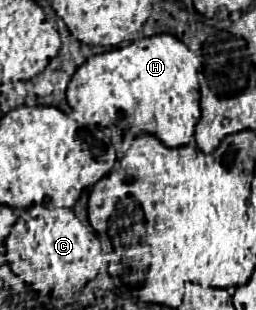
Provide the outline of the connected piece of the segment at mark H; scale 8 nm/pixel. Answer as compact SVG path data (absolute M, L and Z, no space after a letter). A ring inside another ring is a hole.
M159 33L153 37L143 37L127 47L111 49L89 57L73 75L67 89L67 105L81 113L85 125L101 125L121 133L125 145L139 135L157 135L169 147L183 147L191 141L195 125L201 119L199 105L199 85L197 85L197 61L193 51L183 45L173 33Z

